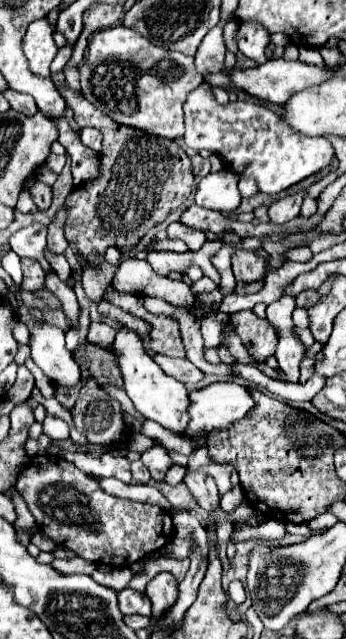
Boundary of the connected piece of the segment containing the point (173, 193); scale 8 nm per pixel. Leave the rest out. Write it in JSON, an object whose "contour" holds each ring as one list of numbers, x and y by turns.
{"contour":[[57,73,51,79,65,97,67,105,73,109,75,121,97,127,103,133,101,175,93,179,93,183,81,183,81,187,73,189,65,199,69,207,69,217,65,223,67,241,73,243,85,259,97,263,103,261,103,253,111,245,115,245,121,253,129,253,149,229,163,223,169,213,181,207,191,195,195,179,191,159,175,141,111,121,85,97,75,95,65,85,63,73]]}

